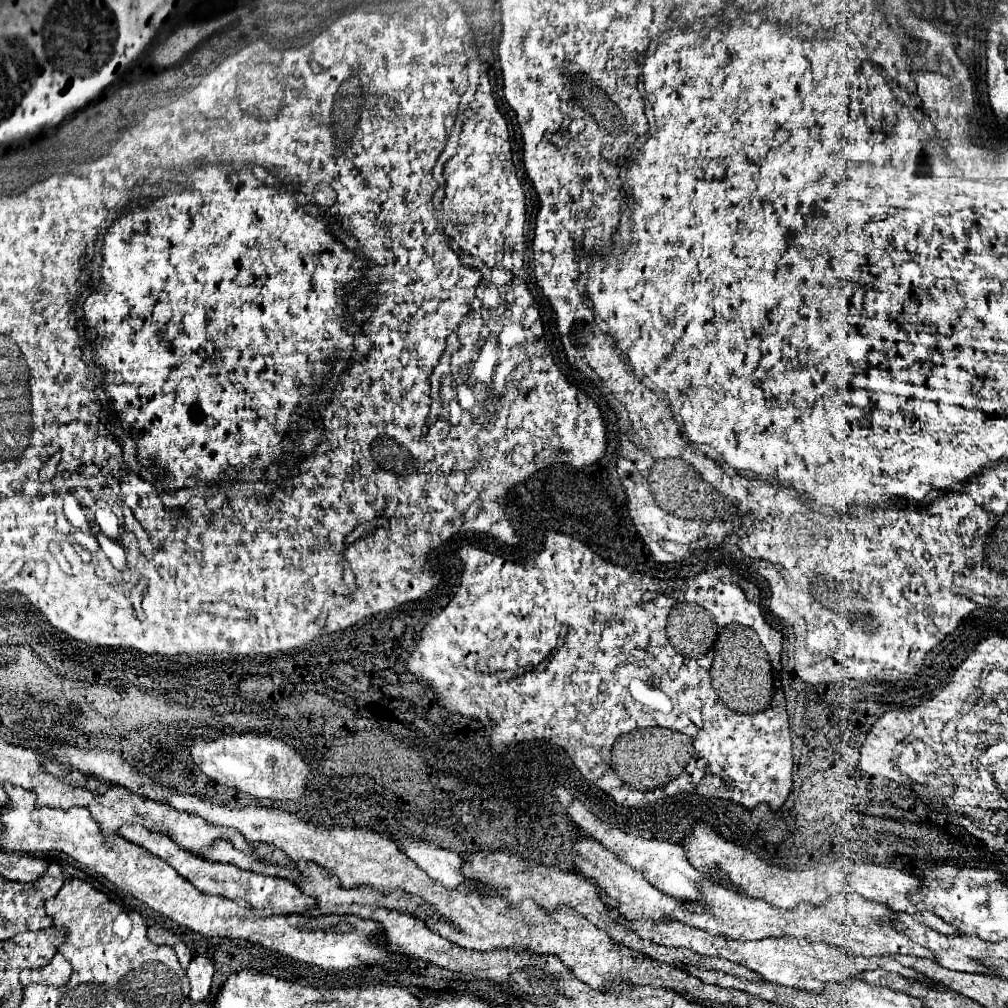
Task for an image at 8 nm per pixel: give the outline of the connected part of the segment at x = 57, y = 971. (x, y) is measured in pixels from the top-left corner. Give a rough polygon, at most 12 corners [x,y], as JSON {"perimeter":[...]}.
{"perimeter":[[56,954],[46,968],[22,970],[20,986],[70,980],[70,964]]}

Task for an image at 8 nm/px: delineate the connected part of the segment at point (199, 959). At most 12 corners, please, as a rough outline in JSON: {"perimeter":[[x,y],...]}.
{"perimeter":[[204,956],[190,962],[190,1000],[208,1000],[214,964]]}

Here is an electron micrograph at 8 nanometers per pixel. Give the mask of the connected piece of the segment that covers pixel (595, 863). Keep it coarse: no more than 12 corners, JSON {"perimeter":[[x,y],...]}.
{"perimeter":[[592,838],[574,864],[628,920],[668,920],[684,902],[652,888]]}

